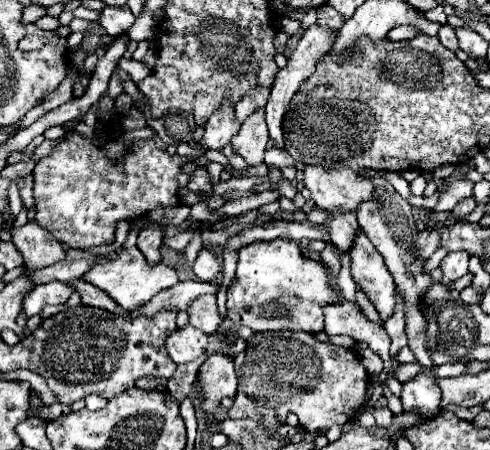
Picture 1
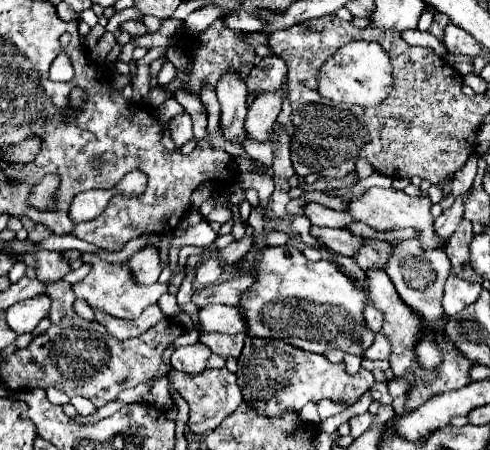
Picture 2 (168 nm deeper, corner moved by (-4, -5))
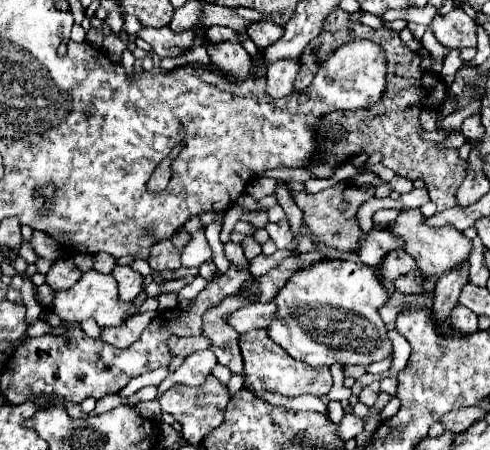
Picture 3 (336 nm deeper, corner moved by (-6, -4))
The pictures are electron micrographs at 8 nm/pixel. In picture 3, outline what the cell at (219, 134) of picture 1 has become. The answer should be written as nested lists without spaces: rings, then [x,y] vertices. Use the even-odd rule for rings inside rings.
[[[206,42],[210,60],[232,80],[244,80],[250,70],[250,54],[240,42]]]

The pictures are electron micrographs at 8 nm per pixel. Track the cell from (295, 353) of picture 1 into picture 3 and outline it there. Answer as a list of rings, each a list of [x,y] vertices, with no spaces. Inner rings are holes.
[[[250,330],[240,336],[238,340],[242,350],[244,372],[246,372],[245,383],[253,390],[257,387],[264,388],[268,392],[278,392],[282,396],[300,396],[300,394],[314,394],[324,396],[332,388],[332,374],[330,368],[312,368],[300,360],[290,358],[276,342],[270,340],[266,330]]]

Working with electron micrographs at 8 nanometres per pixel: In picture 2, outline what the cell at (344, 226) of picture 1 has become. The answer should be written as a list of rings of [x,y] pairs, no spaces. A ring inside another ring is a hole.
[[[362,239],[362,247],[356,251],[354,259],[356,263],[366,271],[370,267],[382,267],[386,265],[392,249],[386,241],[378,241],[378,239]]]

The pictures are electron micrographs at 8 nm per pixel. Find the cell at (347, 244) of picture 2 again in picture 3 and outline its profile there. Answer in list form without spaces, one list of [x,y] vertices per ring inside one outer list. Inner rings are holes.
[[[374,230],[362,236],[358,258],[370,268],[378,268],[382,264],[382,256],[392,250],[402,250],[404,242],[398,236],[392,236],[388,230]]]

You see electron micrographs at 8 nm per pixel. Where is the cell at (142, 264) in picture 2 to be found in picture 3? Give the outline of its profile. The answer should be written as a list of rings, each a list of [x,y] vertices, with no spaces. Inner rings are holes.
[[[116,266],[112,276],[118,282],[118,294],[122,302],[132,302],[136,294],[142,290],[142,276],[134,272],[130,266]]]

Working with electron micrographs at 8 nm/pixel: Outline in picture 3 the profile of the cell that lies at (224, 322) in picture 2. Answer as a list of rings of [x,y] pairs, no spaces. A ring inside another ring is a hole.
[[[254,302],[254,304],[248,304],[236,312],[232,312],[228,316],[228,324],[238,332],[238,334],[244,334],[244,332],[250,332],[254,328],[262,328],[262,330],[268,330],[272,318],[274,318],[274,312],[276,312],[276,304],[274,302]]]

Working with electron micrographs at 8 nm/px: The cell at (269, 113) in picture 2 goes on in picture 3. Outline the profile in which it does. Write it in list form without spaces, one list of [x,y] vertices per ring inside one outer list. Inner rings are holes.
[[[278,60],[268,64],[268,94],[278,100],[294,92],[294,78],[300,70],[300,60]]]

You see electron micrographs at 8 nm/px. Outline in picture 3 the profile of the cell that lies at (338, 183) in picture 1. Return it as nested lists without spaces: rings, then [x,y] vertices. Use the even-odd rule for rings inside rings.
[[[402,210],[396,218],[396,222],[392,224],[390,232],[394,236],[400,236],[406,242],[404,250],[416,260],[416,264],[424,276],[440,280],[446,272],[460,268],[468,260],[468,256],[472,252],[472,240],[468,240],[456,228],[450,228],[450,226],[428,228],[426,224],[422,224],[422,220],[424,220],[424,216],[420,214],[420,210]]]

